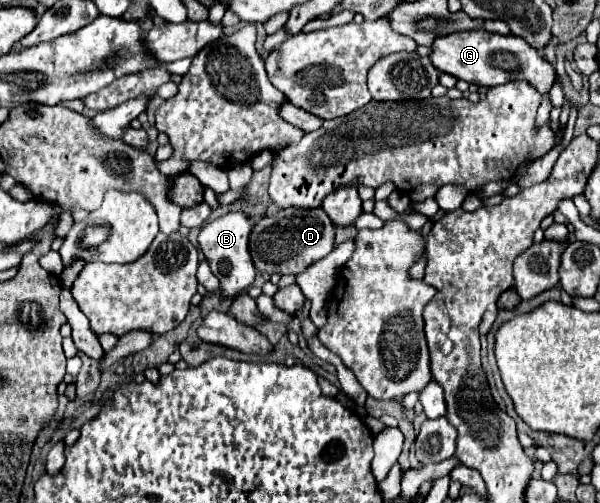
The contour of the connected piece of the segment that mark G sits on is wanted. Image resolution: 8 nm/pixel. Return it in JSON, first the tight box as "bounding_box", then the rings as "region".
{"bounding_box":[430,30,556,96],"region":[[[474,30],[474,32],[454,32],[448,36],[440,36],[432,46],[430,60],[438,70],[478,86],[496,86],[510,80],[526,80],[542,96],[546,96],[556,82],[556,70],[544,58],[544,54],[514,34],[502,36],[486,30]]]}

